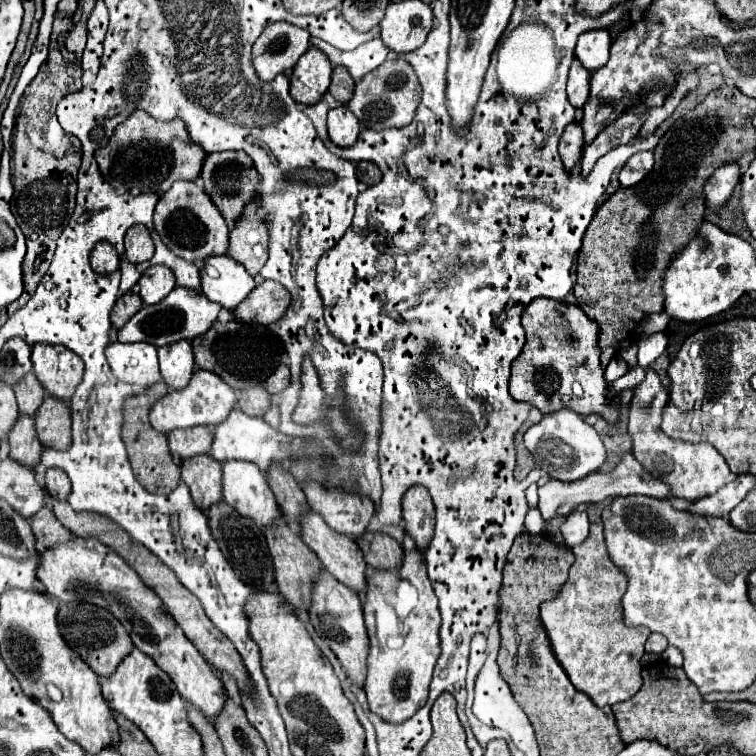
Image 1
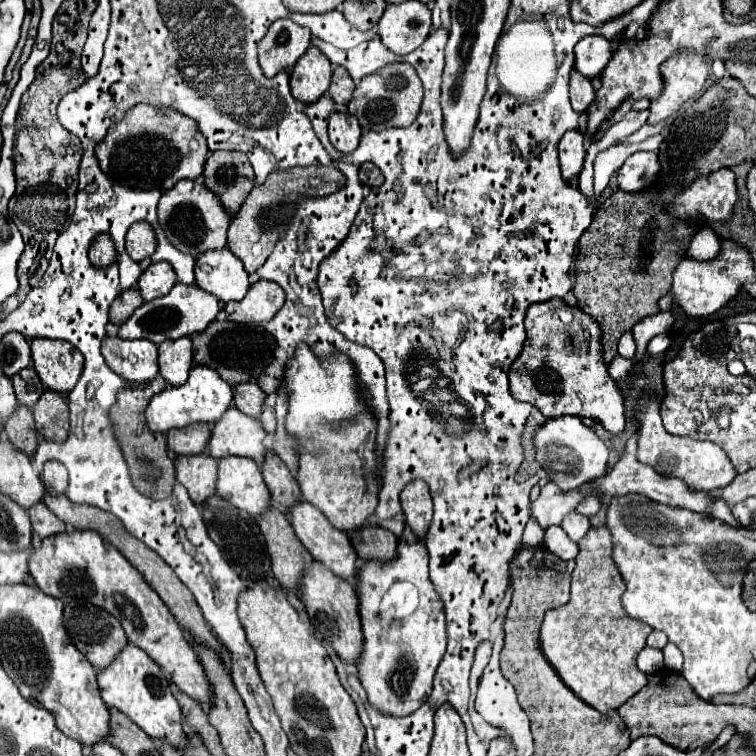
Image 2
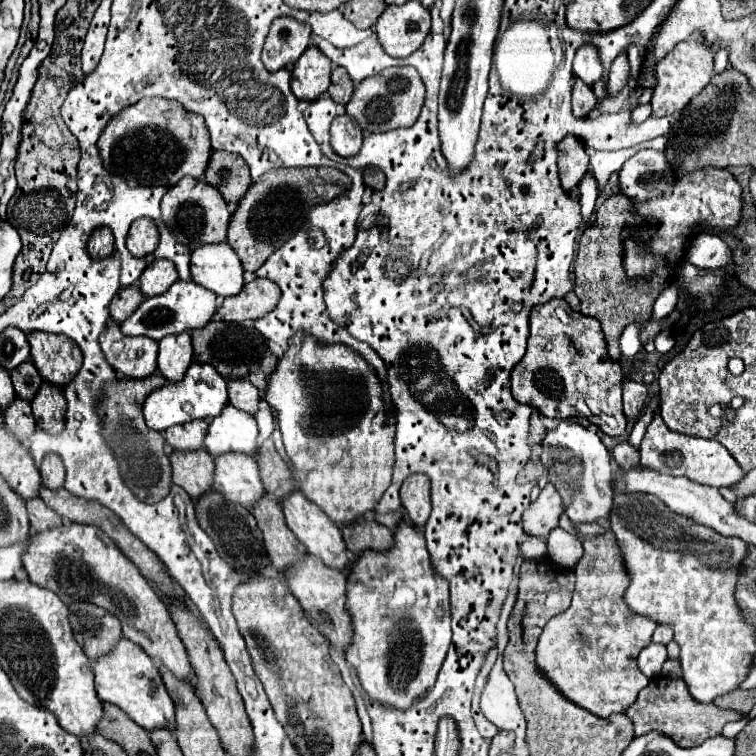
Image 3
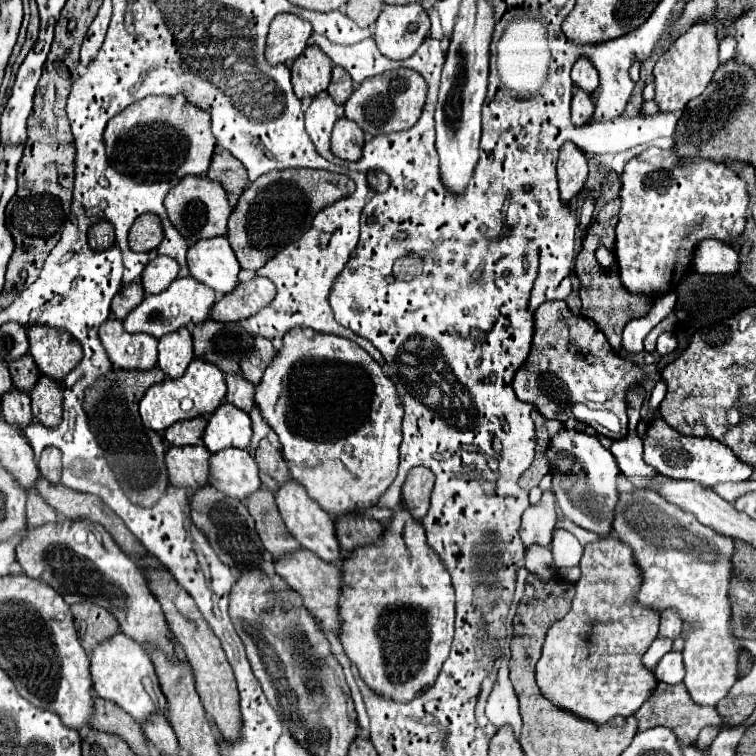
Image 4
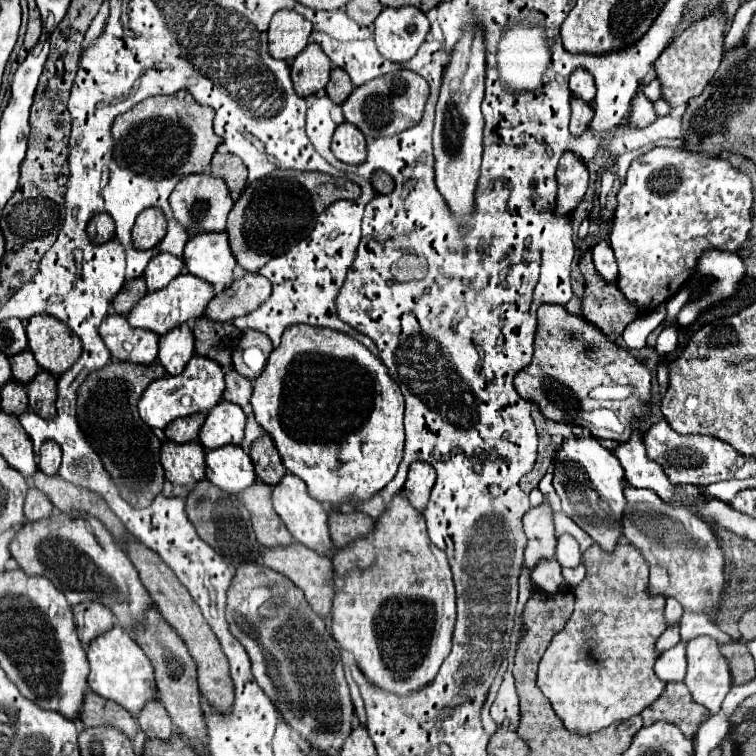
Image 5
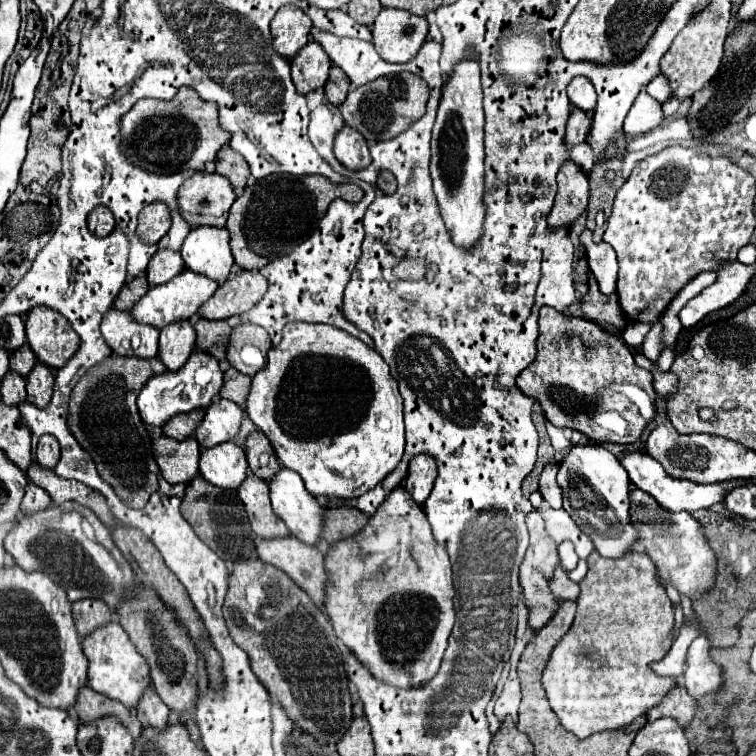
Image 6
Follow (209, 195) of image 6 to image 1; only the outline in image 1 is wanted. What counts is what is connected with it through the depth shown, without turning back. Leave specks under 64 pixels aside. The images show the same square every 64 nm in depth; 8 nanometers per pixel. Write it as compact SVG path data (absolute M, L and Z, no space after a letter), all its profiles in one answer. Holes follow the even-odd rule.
M176 182L156 204L154 228L166 240L166 246L180 258L202 266L204 258L228 252L228 224L212 204L210 194L196 182Z

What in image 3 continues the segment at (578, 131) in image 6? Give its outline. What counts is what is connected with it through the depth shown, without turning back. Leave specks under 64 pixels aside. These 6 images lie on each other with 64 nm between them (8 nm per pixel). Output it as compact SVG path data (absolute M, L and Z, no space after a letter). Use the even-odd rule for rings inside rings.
M574 82L572 88L572 114L576 118L586 118L598 104L598 98L594 96L590 86L584 86L580 82Z

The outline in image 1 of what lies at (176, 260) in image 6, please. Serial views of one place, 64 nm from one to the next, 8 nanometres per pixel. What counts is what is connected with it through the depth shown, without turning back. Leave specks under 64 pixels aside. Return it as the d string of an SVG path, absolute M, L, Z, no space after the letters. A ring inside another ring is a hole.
M150 266L138 280L140 296L144 304L156 304L168 296L168 292L176 286L174 272L168 266Z

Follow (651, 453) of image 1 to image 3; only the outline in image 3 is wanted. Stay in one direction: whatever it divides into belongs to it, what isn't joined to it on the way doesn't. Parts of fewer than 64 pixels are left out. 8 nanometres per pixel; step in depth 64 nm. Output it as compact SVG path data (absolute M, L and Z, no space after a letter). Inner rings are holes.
M658 412L654 414L654 420L646 428L646 436L640 444L640 464L646 468L652 468L656 472L668 474L668 476L684 476L694 482L700 482L706 486L716 486L716 488L732 486L744 478L742 468L720 442L672 432L672 430L668 430L668 426L664 424L664 420Z

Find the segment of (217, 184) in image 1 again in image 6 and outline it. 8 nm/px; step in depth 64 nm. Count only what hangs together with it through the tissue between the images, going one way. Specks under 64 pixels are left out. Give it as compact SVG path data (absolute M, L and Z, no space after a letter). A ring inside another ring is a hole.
M224 146L216 156L216 172L224 174L240 192L250 176L250 166L238 152L234 152L230 146Z

